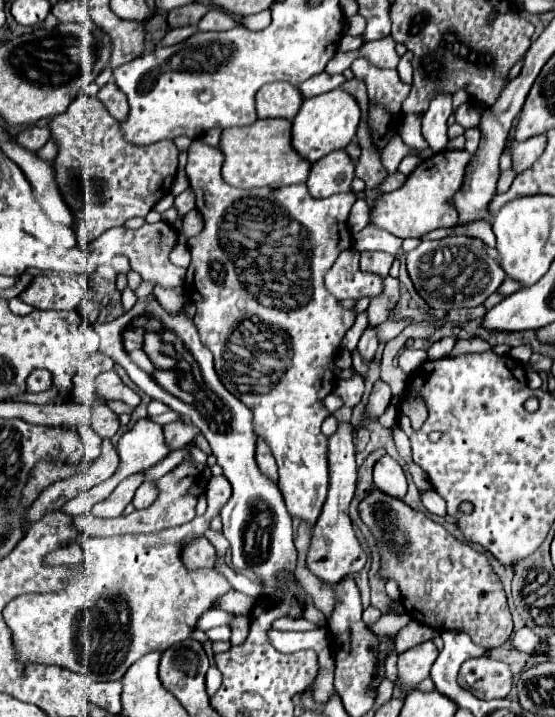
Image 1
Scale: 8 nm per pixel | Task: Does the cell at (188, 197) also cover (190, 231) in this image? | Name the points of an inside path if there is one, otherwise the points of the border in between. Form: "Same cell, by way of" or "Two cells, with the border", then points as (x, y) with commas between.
Two cells, with the border (180, 231), (183, 217), (186, 214), (188, 214), (188, 212), (191, 212), (193, 209), (195, 209)

